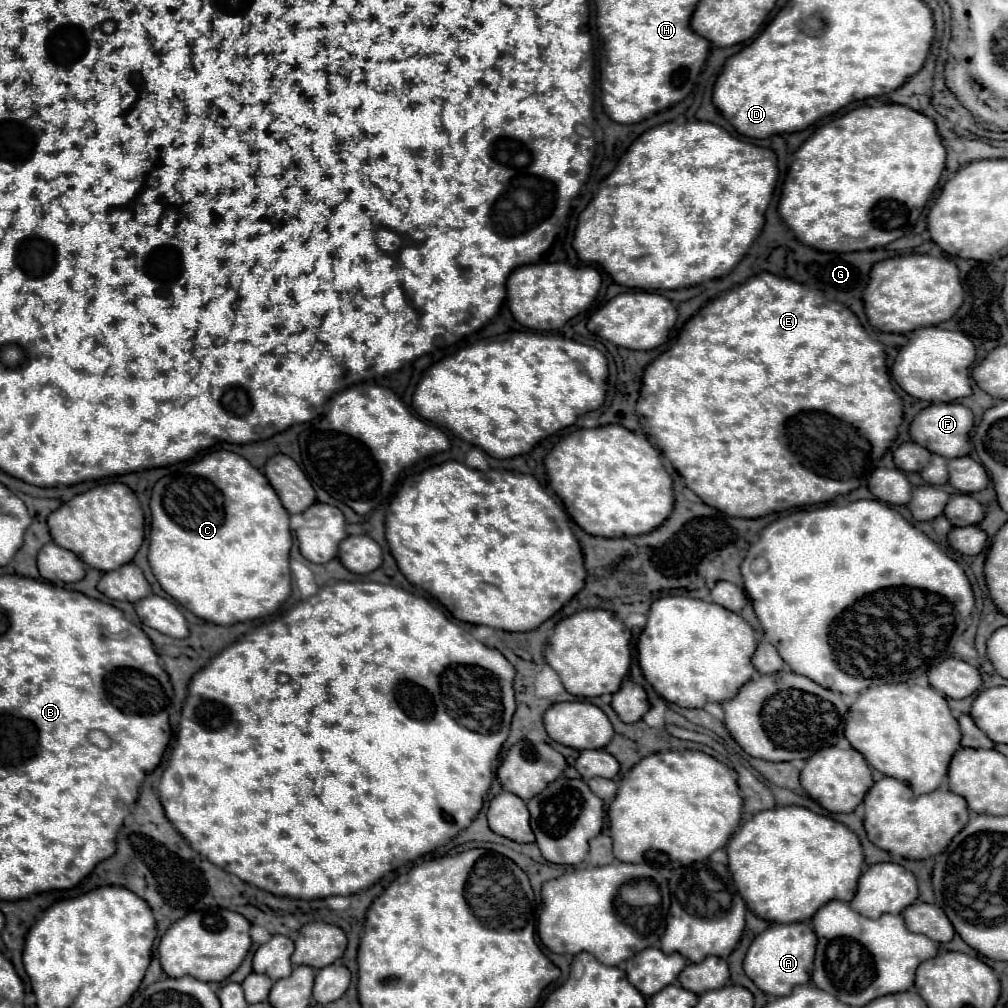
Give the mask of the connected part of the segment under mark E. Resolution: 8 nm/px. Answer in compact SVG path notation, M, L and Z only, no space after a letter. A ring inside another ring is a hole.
M761 272L749 278L745 284L739 284L711 300L685 323L681 338L645 368L635 410L649 442L673 462L674 469L685 478L687 488L693 490L705 504L735 518L759 518L787 508L823 504L835 496L859 488L861 482L875 470L877 462L895 440L899 424L903 422L903 402L891 386L883 344L869 338L857 316L847 306L825 300L823 294L815 288L807 288L805 284L773 276L769 272Z

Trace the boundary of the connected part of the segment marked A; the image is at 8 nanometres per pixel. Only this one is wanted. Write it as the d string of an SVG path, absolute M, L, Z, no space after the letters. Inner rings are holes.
M807 922L771 924L765 932L761 932L751 942L745 962L743 962L745 974L765 994L785 996L785 994L789 994L789 990L793 990L793 986L807 984L811 980L815 944L817 944L817 936Z

